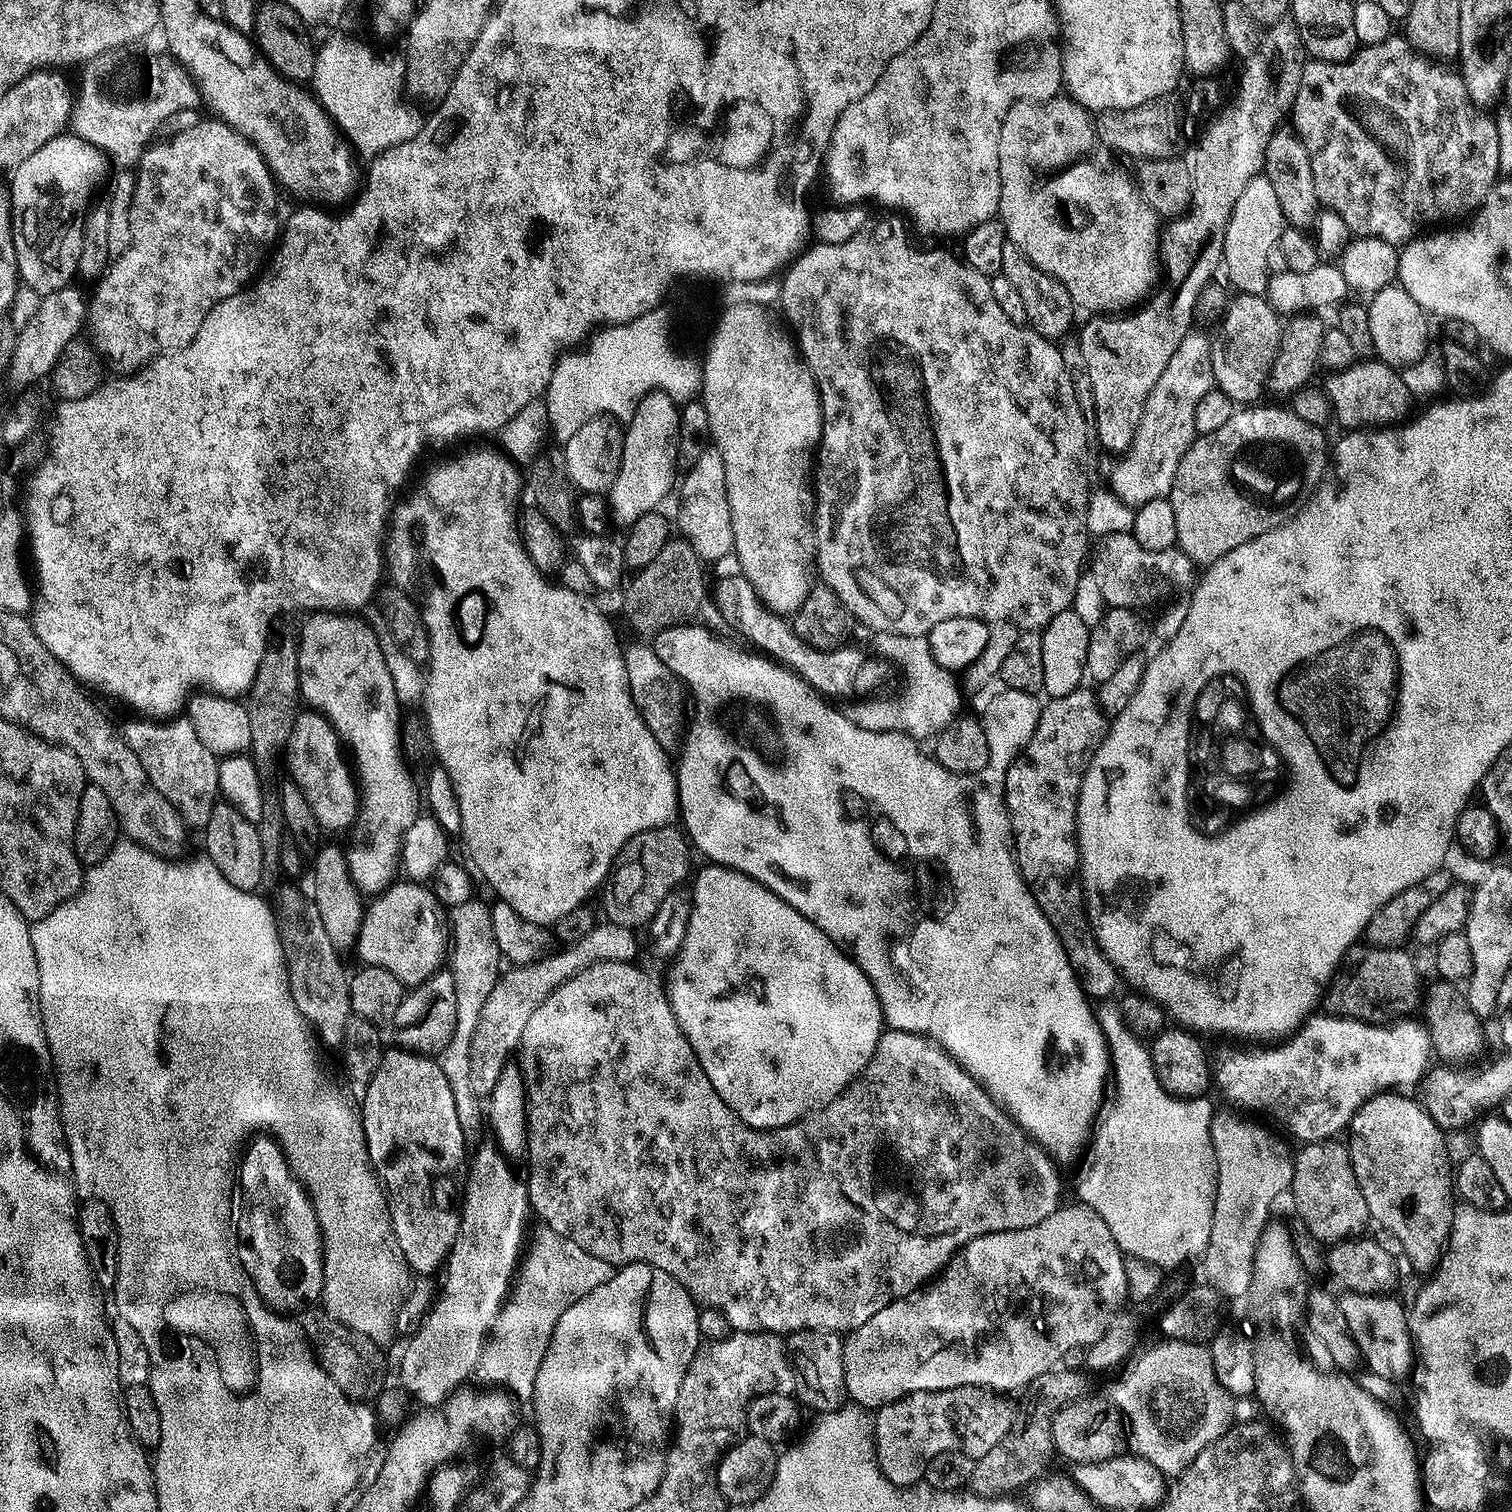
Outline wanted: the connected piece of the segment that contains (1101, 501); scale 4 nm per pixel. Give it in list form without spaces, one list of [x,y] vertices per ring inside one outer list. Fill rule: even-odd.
[[[1190,334],[1182,338],[1182,346],[1174,350],[1162,378],[1148,395],[1142,418],[1136,426],[1131,441],[1112,472],[1112,493],[1096,491],[1089,497],[1087,528],[1094,536],[1116,532],[1129,532],[1133,526],[1135,509],[1146,502],[1171,497],[1174,478],[1178,474],[1180,459],[1196,439],[1194,406],[1202,394],[1215,385],[1212,369],[1212,349],[1209,337]],[[1125,504],[1129,504],[1128,508]]]

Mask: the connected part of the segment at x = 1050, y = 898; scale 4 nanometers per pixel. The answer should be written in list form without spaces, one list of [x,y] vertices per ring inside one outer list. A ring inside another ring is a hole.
[[[1081,686],[1065,696],[1051,697],[1040,709],[1038,730],[1034,730],[1034,738],[1026,745],[1019,758],[1008,767],[1008,773],[1004,779],[1004,805],[1008,808],[1008,817],[1012,827],[1016,865],[1020,868],[1030,894],[1034,894],[1042,914],[1046,914],[1050,926],[1054,926],[1066,950],[1066,958],[1082,990],[1090,998],[1111,997],[1108,995],[1115,990],[1116,984],[1118,985],[1118,977],[1116,968],[1102,955],[1092,933],[1088,922],[1088,910],[1084,902],[1084,889],[1079,879],[1064,879],[1067,876],[1075,877],[1080,867],[1080,847],[1076,844],[1076,807],[1080,797],[1080,787],[1084,781],[1082,765],[1096,751],[1105,735],[1106,717],[1100,711],[1100,704],[1091,687],[1088,689],[1087,686]]]

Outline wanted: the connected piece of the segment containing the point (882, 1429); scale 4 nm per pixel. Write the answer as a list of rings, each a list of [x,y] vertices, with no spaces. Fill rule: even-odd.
[[[946,1388],[933,1392],[912,1392],[878,1409],[874,1416],[876,1460],[895,1484],[921,1483],[924,1471],[934,1458],[946,1450],[965,1452],[978,1458],[987,1454],[1012,1429],[1012,1404],[1004,1396],[986,1388]]]

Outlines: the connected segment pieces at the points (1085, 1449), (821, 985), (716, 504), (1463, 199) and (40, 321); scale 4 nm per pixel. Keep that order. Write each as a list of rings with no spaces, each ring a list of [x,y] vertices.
[[[1085,1398],[1083,1400],[1075,1400],[1072,1404],[1065,1404],[1052,1418],[1052,1433],[1054,1434],[1054,1446],[1057,1453],[1061,1457],[1064,1455],[1066,1459],[1072,1460],[1071,1463],[1073,1465],[1106,1462],[1125,1451],[1126,1421],[1124,1414],[1108,1398],[1104,1398],[1104,1400]]]
[[[714,863],[704,867],[708,868],[695,873],[696,889],[691,889],[690,892],[690,922],[686,926],[686,936],[682,938],[679,950],[671,957],[672,969],[668,972],[668,984],[666,980],[668,1001],[674,1010],[674,1018],[682,1034],[686,1034],[702,1070],[706,1070],[710,1086],[714,1086],[718,1098],[722,1098],[722,1102],[726,1102],[726,1106],[730,1106],[730,1110],[734,1110],[738,1118],[742,1118],[742,1122],[752,1128],[781,1128],[787,1124],[795,1124],[803,1116],[817,1112],[819,1108],[824,1108],[834,1098],[841,1096],[844,1089],[870,1062],[880,1041],[880,1033],[886,1028],[876,991],[849,953],[839,944],[835,944],[816,923],[798,914],[798,910],[794,910],[794,906],[790,906],[778,894],[774,894],[744,872],[721,868],[719,864]]]
[[[709,446],[702,458],[698,458],[698,462],[694,462],[694,466],[683,473],[679,488],[680,528],[684,531],[681,533],[701,561],[714,562],[733,551],[734,526],[726,494],[726,470],[716,447]]]
[[[1400,34],[1388,36],[1377,44],[1363,45],[1341,64],[1313,59],[1305,63],[1300,89],[1292,103],[1290,124],[1310,156],[1310,170],[1314,174],[1314,194],[1318,194],[1321,205],[1327,211],[1338,214],[1338,218],[1342,218],[1342,222],[1346,222],[1346,226],[1357,237],[1372,237],[1385,240],[1395,246],[1403,246],[1433,226],[1447,225],[1444,224],[1447,220],[1460,220],[1463,216],[1471,217],[1498,182],[1500,167],[1498,166],[1498,130],[1495,119],[1490,116],[1488,118],[1485,111],[1473,106],[1464,85],[1464,78],[1459,71],[1450,72],[1436,64],[1439,63],[1429,62],[1425,57],[1417,54],[1407,39]]]
[[[76,286],[59,288],[53,292],[41,295],[40,305],[24,328],[16,333],[14,354],[6,373],[10,387],[23,389],[35,382],[42,375],[49,375],[70,341],[81,335],[86,324],[86,296],[76,289]]]

